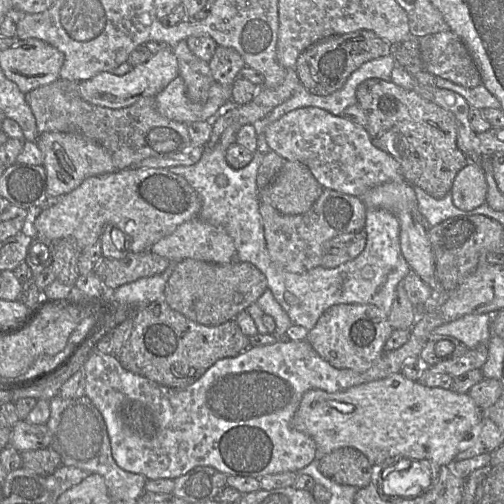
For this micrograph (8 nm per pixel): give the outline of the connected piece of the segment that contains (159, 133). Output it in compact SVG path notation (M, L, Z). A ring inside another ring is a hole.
M59 78L26 94L39 134L81 134L110 153L116 170L127 169L149 157L168 158L193 147L187 124L160 115L154 97L144 97L130 106L113 109L85 101L79 94L79 82Z

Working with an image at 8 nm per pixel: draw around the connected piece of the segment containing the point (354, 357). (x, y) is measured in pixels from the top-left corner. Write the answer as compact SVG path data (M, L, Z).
M337 304L320 316L306 341L333 367L364 372L384 354L384 345L393 331L388 315L372 304Z

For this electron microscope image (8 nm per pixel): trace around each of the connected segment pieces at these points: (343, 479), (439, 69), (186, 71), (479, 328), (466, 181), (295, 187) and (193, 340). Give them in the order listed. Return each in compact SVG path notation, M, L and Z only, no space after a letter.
M342 447L319 455L318 468L326 478L358 489L368 486L374 474L374 466L368 458L351 447Z
M451 30L429 34L419 39L423 67L465 88L482 84L480 72L462 40Z
M186 40L172 48L178 61L178 73L184 81L186 95L193 103L204 103L210 87L215 83L209 63L195 56Z
M468 314L450 323L438 326L432 332L452 336L468 349L487 346L491 335L493 314Z
M469 161L454 178L450 190L453 205L470 211L486 202L487 183L485 173L477 161Z
M285 161L274 180L260 191L260 202L265 202L285 215L299 215L307 212L323 191L307 166L297 161Z
M163 299L138 309L132 316L132 321L130 335L118 355L119 362L126 370L172 389L182 389L193 384L216 361L235 357L250 347L249 337L243 334L235 320L219 326L205 326L173 310Z

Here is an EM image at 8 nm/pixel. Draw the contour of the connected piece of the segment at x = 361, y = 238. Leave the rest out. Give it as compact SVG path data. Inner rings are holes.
M365 230L333 237L323 244L321 267L334 268L355 259L365 248Z

